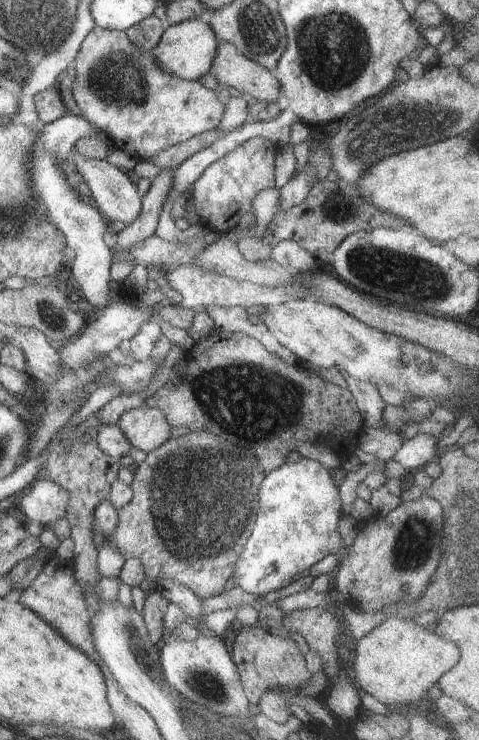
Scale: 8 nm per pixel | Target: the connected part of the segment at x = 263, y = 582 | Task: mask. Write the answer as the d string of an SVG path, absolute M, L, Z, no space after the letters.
M306 457L300 458L296 464L286 462L265 475L258 492L259 512L254 519L253 530L246 548L234 562L234 572L232 572L234 583L231 586L240 586L244 592L259 597L269 593L275 596L280 588L296 582L306 570L312 568L322 558L326 558L328 554L342 555L345 551L340 551L340 548L344 548L344 544L338 533L338 522L343 516L338 490L330 469Z

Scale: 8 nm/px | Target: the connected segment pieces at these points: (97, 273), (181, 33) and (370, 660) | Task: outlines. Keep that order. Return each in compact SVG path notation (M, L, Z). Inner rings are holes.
M68 114L48 122L38 132L36 144L30 152L30 176L34 188L34 200L38 202L36 214L40 220L52 220L65 236L65 242L70 249L72 262L72 278L76 289L82 291L86 301L96 308L95 314L103 313L112 302L110 284L110 265L113 263L111 250L105 238L110 231L110 222L106 221L102 212L94 207L90 200L82 197L72 188L66 174L58 166L58 162L69 160L74 144L84 136L97 137L96 128L84 117Z
M206 17L185 20L166 28L160 42L149 53L166 74L173 74L182 80L198 81L209 72L218 50L218 42Z
M395 613L360 638L355 651L352 670L361 690L386 706L401 704L402 709L410 703L425 704L428 690L460 660L454 642L434 634L432 627L420 626L413 618L399 618Z

